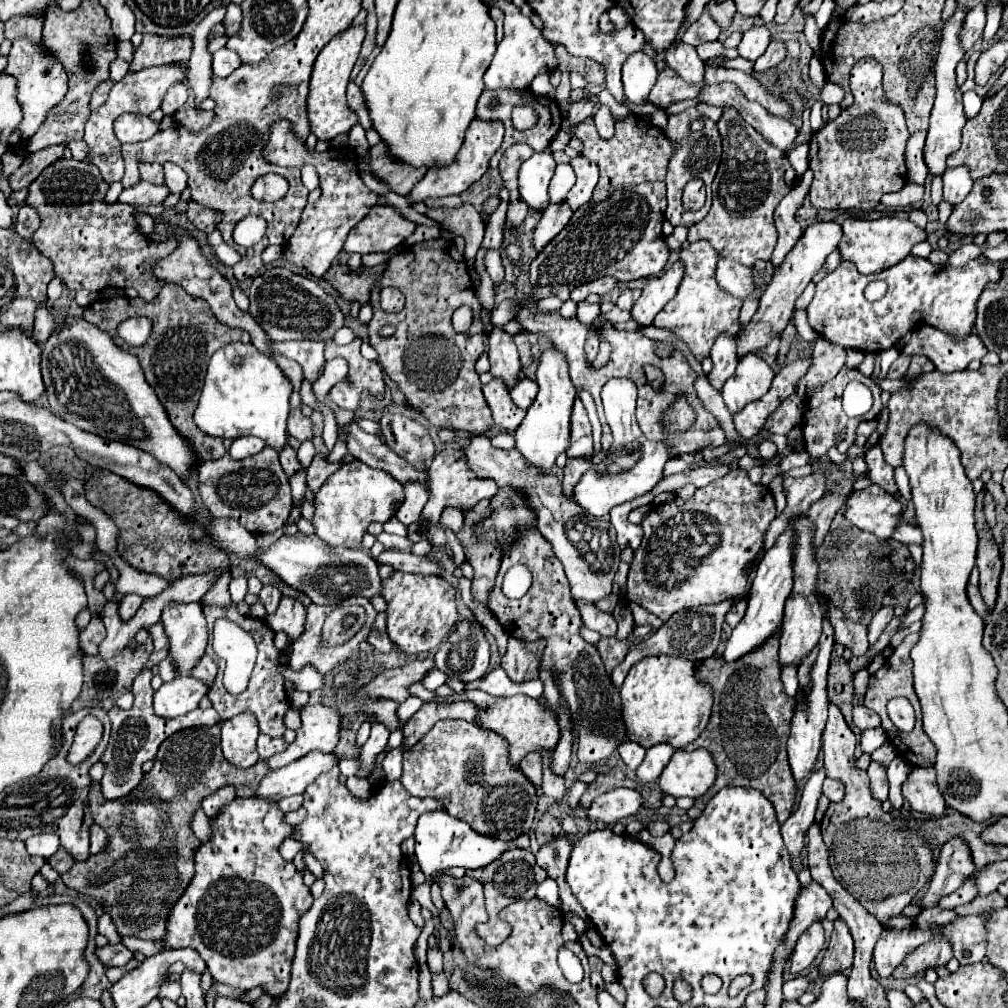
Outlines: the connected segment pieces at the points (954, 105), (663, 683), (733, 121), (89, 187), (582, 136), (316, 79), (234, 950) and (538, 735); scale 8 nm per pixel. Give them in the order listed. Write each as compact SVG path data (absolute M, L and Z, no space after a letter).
M956 4L954 14L944 22L940 52L938 52L934 62L936 97L934 110L932 110L932 116L930 116L930 130L928 130L926 146L924 146L924 160L926 160L926 166L928 166L930 174L934 174L934 176L942 174L946 170L946 156L950 152L958 150L960 132L962 132L962 128L967 122L966 114L964 114L964 104L962 104L962 92L956 84L956 67L966 54L966 50L962 48L962 42L960 42L960 32L962 32L966 14L968 14L968 8L962 6L962 4Z
M666 654L636 662L622 684L620 694L624 702L622 716L626 720L630 740L644 748L652 748L656 744L686 748L706 730L714 702L710 684L696 678L696 664Z
M722 108L722 118L718 120L718 130L722 136L722 164L718 168L718 176L712 184L712 210L694 226L688 228L688 242L696 242L702 238L708 238L710 244L714 244L714 250L720 254L720 258L730 258L734 262L740 262L748 268L754 266L756 260L768 260L774 252L778 230L774 224L774 210L778 202L792 190L796 172L790 166L784 152L778 152L778 148L770 146L760 132L756 132L736 108Z
M58 160L50 164L48 168L42 170L42 174L28 186L28 196L26 204L30 204L42 218L40 228L34 232L32 242L34 246L52 260L54 264L54 274L70 288L70 290L102 290L106 286L114 288L124 288L132 286L144 300L152 300L158 294L158 288L162 286L160 280L156 280L150 272L150 262L162 256L168 256L176 248L176 240L166 240L166 242L150 242L144 238L144 234L138 232L136 222L132 218L134 206L132 204L122 204L122 202L106 202L106 192L110 184L102 178L98 166L94 168L92 162L80 162L80 160Z
M630 116L616 124L610 140L598 136L590 118L576 124L572 136L582 142L582 156L598 164L600 180L592 200L574 212L568 226L530 264L534 298L558 296L560 300L568 300L578 284L602 276L614 276L620 282L656 276L670 256L662 236L666 210L664 178L666 164L672 156L672 144L666 140L666 134L642 118Z
M366 24L346 28L322 48L322 52L314 62L310 94L308 94L308 118L310 118L310 128L318 136L318 140L332 140L338 134L350 132L350 128L358 124L356 112L346 104L346 86L350 80L350 72L358 60L364 36L366 36Z
M234 798L230 804L226 804L216 816L210 818L210 828L212 828L212 836L208 842L202 842L200 848L196 850L196 872L194 872L194 878L190 880L190 884L186 886L184 894L174 902L170 914L168 914L168 920L166 920L166 936L164 936L164 948L196 948L200 952L200 956L204 958L212 978L216 982L222 982L222 984L230 984L234 988L240 988L240 990L250 990L250 988L256 988L256 986L264 986L264 990L272 996L282 996L288 988L288 982L290 982L290 966L292 966L292 958L294 958L294 952L296 952L296 938L298 938L298 920L300 916L312 906L314 902L314 896L310 892L310 888L304 884L302 880L302 872L294 866L292 860L284 860L278 852L280 844L286 840L286 838L292 838L294 836L294 826L290 826L286 820L284 820L284 812L278 808L278 804L274 800L266 800L266 798Z
M416 682L414 686L408 686L410 694L422 698L424 702L454 702L454 700L472 700L474 704L478 704L480 714L478 714L478 724L486 730L494 730L500 732L500 736L504 736L510 742L510 760L514 764L520 764L520 760L528 754L528 752L538 752L542 748L554 748L560 740L560 728L558 728L558 716L546 708L540 698L530 698L526 694L516 694L516 696L508 696L508 698L496 698L488 692L482 690L468 690L468 692L460 692L454 694L450 698L438 698L434 692L428 692L420 682Z

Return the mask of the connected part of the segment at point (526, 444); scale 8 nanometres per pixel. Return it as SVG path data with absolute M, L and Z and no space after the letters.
M556 348L544 350L536 372L536 382L540 386L540 392L534 404L528 408L514 438L516 450L526 458L530 466L536 466L538 470L550 470L556 462L556 456L566 452L570 446L570 416L576 398L576 390L568 376L568 364L564 354L560 354Z

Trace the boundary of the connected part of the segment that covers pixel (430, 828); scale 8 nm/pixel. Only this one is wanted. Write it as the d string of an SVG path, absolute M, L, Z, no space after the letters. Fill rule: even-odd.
M434 810L434 812L422 814L416 824L414 840L416 840L416 858L418 858L418 864L424 872L424 876L426 876L426 882L432 882L432 876L440 870L446 870L446 868L454 868L454 866L480 868L480 866L494 862L508 848L530 848L528 834L518 836L518 840L514 840L514 842L502 844L498 840L490 840L490 836L482 836L482 834L474 832L466 822L452 818L444 810Z

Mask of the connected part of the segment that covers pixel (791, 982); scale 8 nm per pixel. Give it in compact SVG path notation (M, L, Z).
M794 976L794 978L788 978L782 986L782 994L784 994L784 1000L798 1000L808 988L808 978L806 976Z

